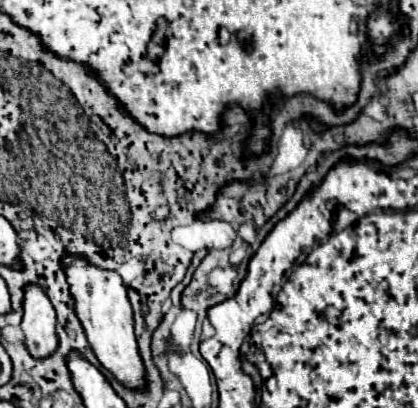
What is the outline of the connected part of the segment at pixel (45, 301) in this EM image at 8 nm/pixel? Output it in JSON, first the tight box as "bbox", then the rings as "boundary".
{"bbox":[20,285,58,359],"boundary":[[[28,285],[24,291],[24,319],[20,327],[32,357],[46,359],[54,355],[58,349],[56,315],[50,299],[38,285]]]}

